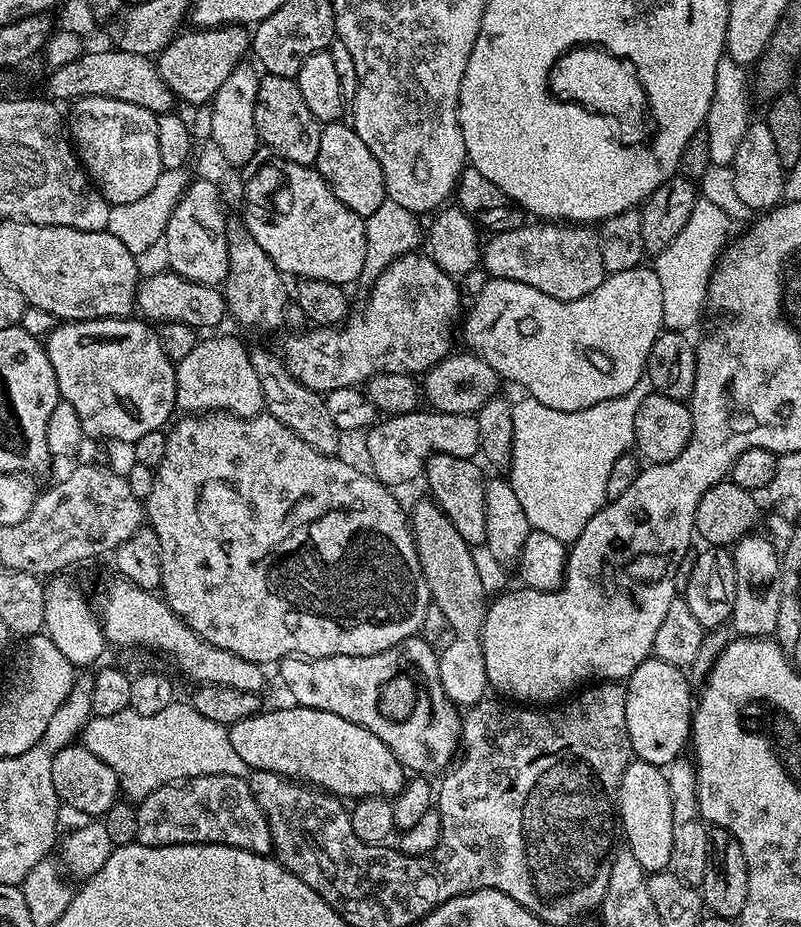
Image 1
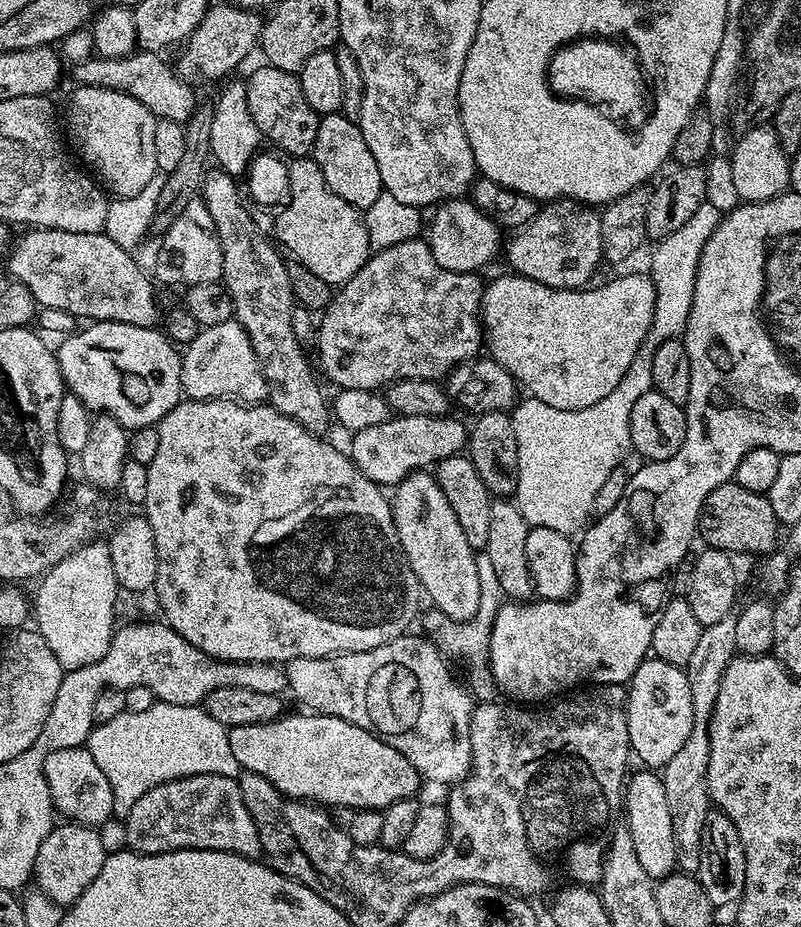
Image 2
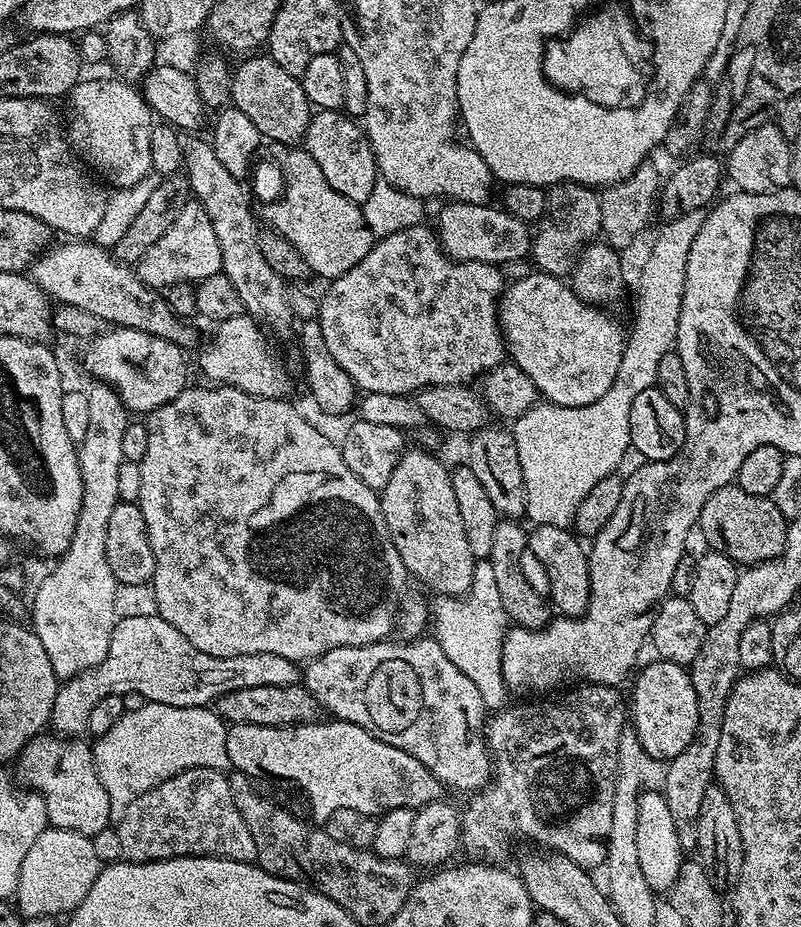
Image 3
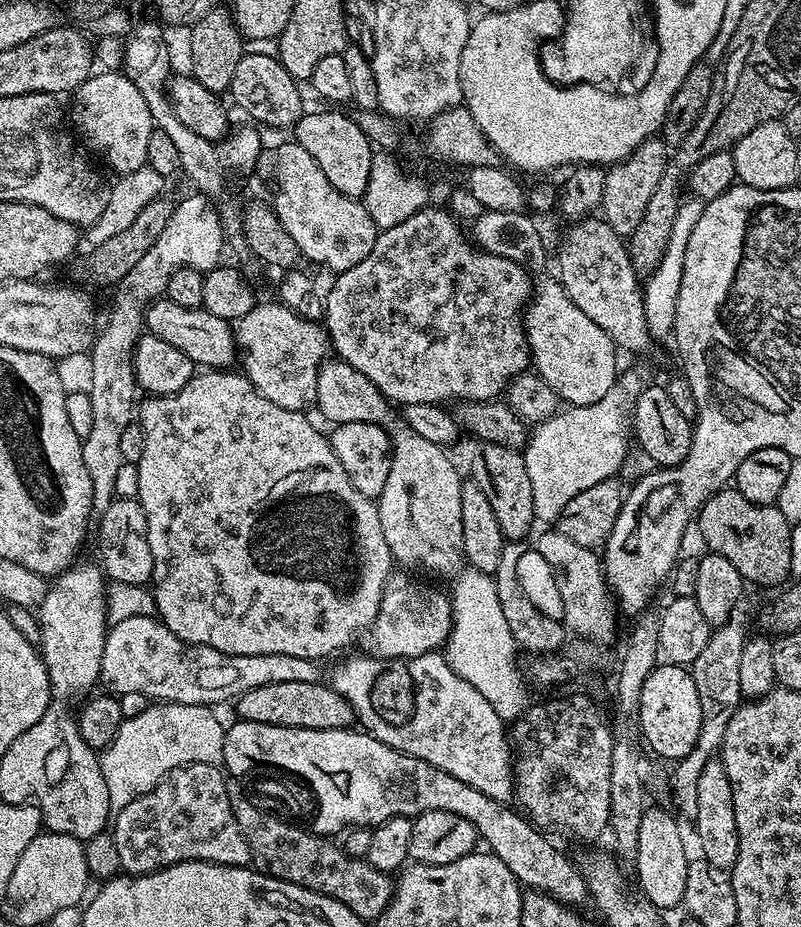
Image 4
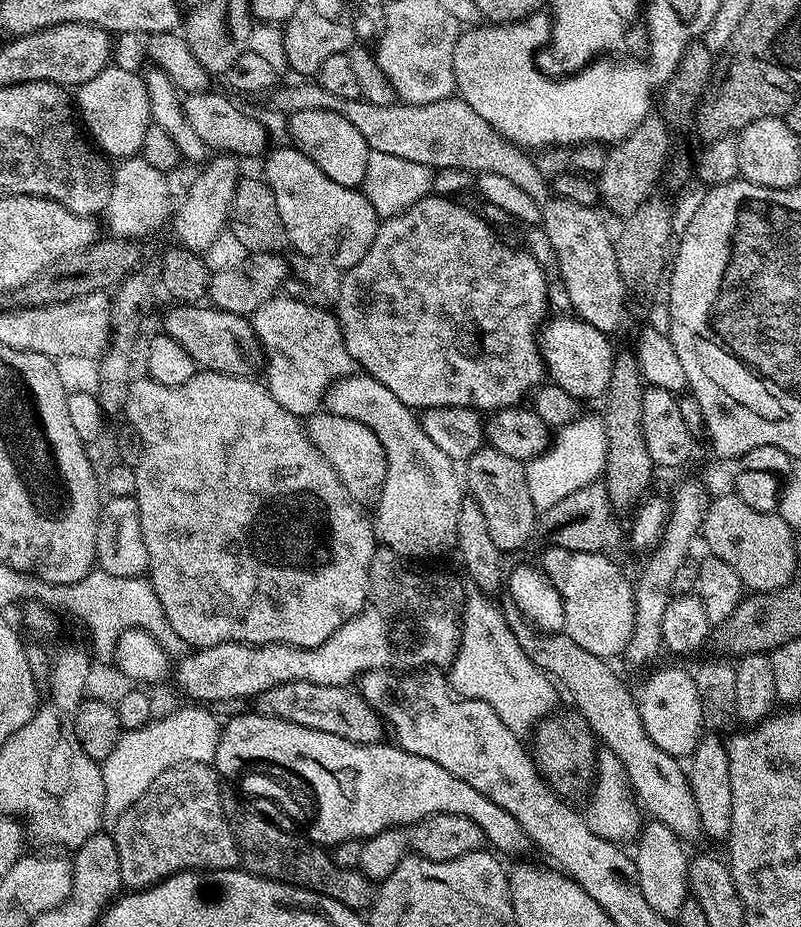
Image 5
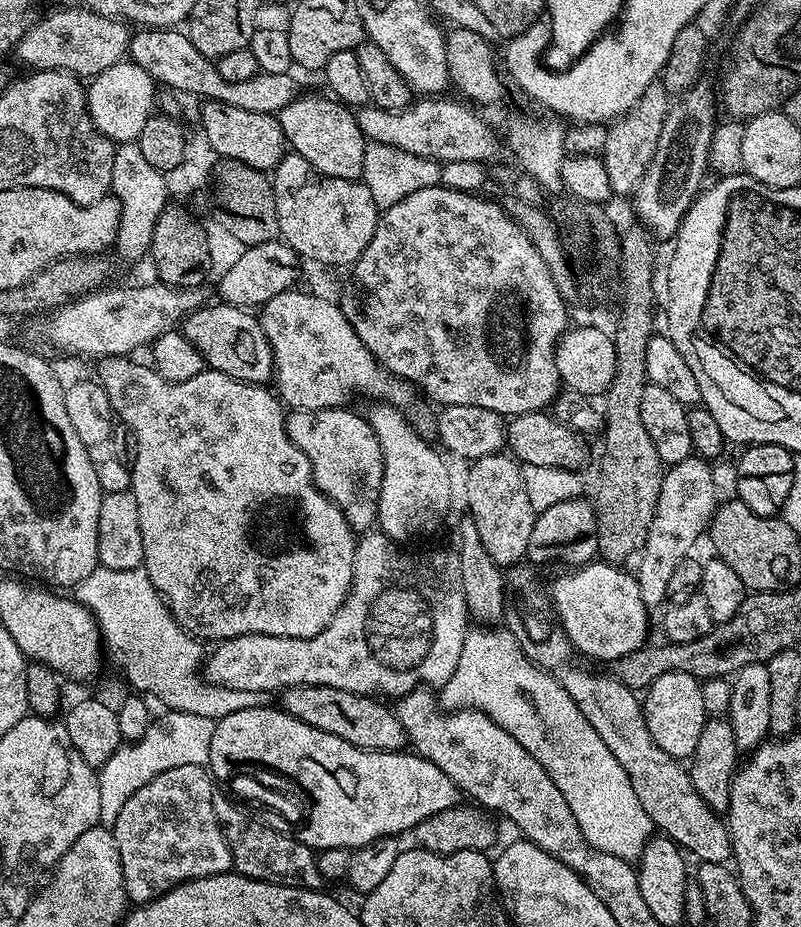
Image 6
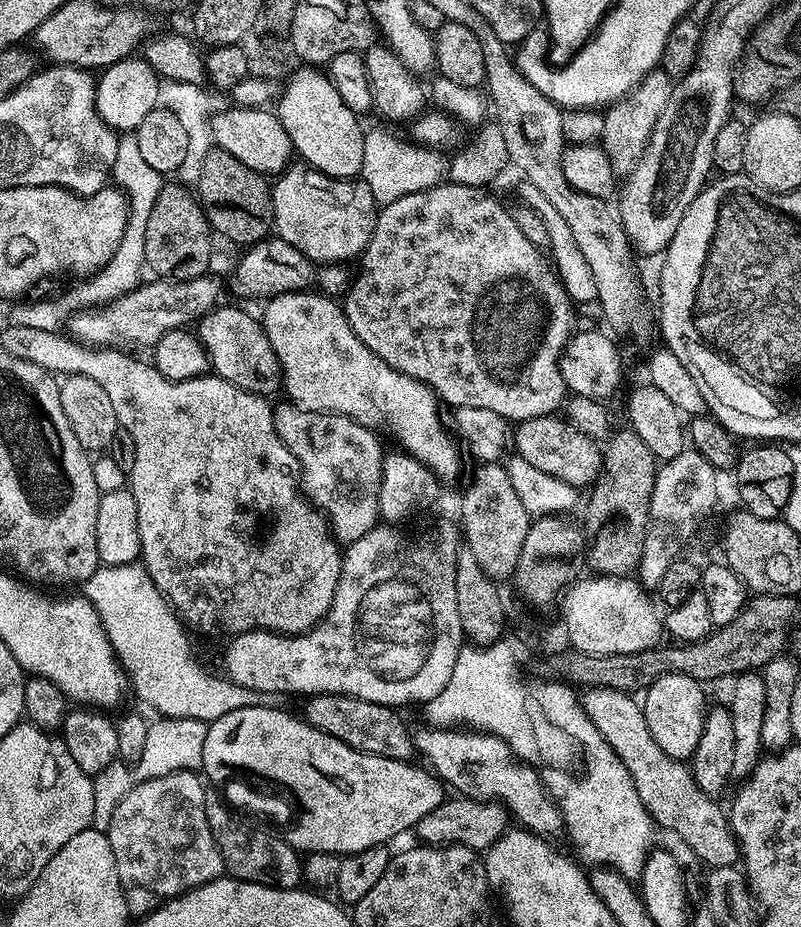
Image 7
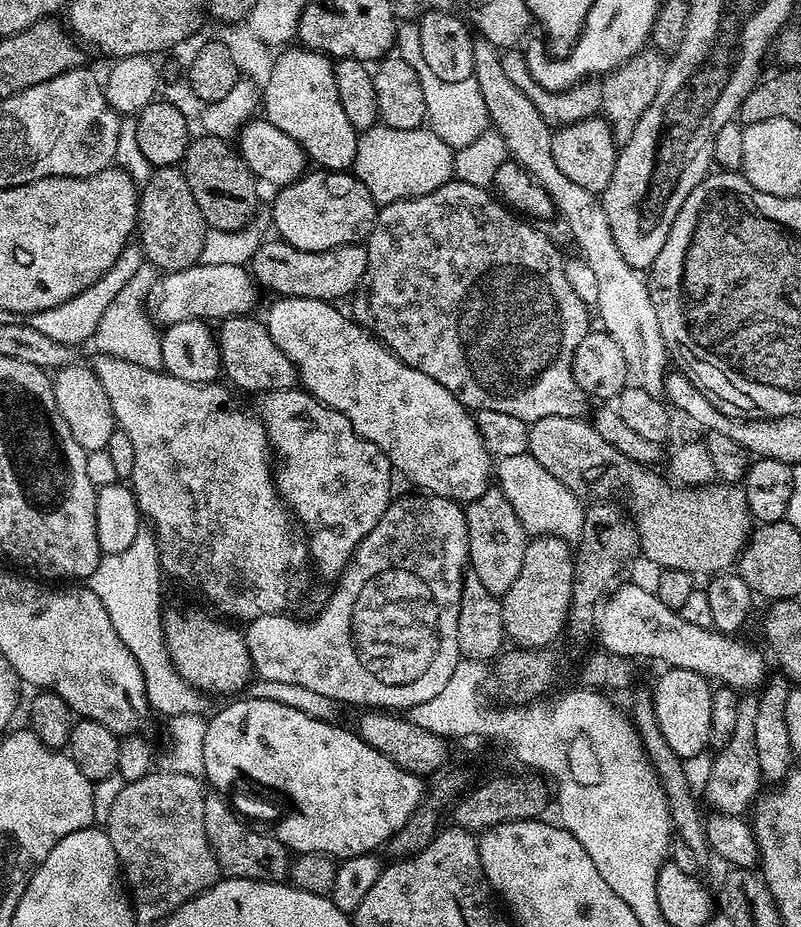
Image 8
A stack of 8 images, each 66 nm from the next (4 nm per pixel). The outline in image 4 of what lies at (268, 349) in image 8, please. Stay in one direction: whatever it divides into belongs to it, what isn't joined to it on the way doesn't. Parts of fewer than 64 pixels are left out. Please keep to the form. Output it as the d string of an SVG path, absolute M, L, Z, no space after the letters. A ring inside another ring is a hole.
M167 298L154 300L144 311L144 326L151 335L162 338L162 342L170 342L174 350L182 350L201 369L228 370L237 363L236 337L229 321L210 314L204 307L178 306L178 302Z

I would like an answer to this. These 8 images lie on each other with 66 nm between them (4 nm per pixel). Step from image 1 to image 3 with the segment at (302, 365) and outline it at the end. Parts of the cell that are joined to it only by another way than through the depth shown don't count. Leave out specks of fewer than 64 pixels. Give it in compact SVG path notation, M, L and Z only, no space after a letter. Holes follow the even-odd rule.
M427 223L418 226L410 226L406 230L398 230L398 234L379 237L373 243L370 254L358 262L346 274L335 277L332 284L324 292L324 297L320 300L320 313L318 319L322 328L322 335L326 338L326 349L330 350L330 355L335 362L338 362L341 369L353 380L357 389L367 392L381 392L382 394L392 394L408 396L420 391L426 386L450 386L451 384L471 385L471 380L479 381L485 372L494 366L505 363L506 349L504 346L504 334L500 330L500 313L498 305L501 295L506 287L506 279L499 267L495 264L487 264L478 261L458 261L443 251L437 233L433 231Z

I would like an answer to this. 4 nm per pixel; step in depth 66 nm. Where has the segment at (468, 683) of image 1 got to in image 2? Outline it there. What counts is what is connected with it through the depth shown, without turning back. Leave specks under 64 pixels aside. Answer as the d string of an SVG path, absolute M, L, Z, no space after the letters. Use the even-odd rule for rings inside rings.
M426 470L412 472L405 477L400 485L395 487L391 499L392 517L395 520L395 532L399 536L400 548L406 554L407 562L419 578L421 589L437 609L450 618L464 622L475 616L480 604L480 582L478 582L478 570L476 569L476 550L470 546L446 494L442 493L437 485L435 475Z

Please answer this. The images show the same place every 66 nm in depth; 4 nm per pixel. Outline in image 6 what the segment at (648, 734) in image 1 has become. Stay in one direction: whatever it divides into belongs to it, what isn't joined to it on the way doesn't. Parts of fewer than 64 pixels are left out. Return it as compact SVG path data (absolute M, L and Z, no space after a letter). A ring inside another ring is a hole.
M681 672L662 674L662 678L658 678L643 693L642 707L646 726L650 730L650 738L654 738L658 746L662 746L666 754L670 754L675 760L681 762L692 757L706 719L701 681L695 676Z

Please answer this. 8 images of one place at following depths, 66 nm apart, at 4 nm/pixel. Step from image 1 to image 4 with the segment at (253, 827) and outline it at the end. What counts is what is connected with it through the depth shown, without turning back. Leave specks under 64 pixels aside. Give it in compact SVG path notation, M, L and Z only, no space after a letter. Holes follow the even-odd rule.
M194 762L170 770L154 790L134 798L130 806L115 813L110 835L114 846L118 846L120 867L129 876L145 876L191 860L235 868L252 863L250 846L246 846L246 838L230 810L225 773L214 764Z

